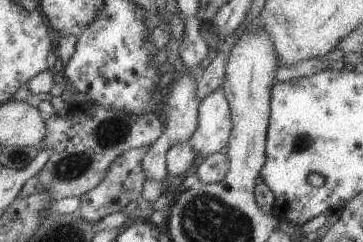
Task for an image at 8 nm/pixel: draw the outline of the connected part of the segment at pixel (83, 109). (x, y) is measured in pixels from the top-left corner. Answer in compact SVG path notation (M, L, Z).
M69 105L54 115L43 114L47 135L37 146L39 150L49 147L51 157L39 171L37 188L45 189L54 203L64 198L81 197L95 189L111 163L125 151L151 146L164 131L161 116L155 113L133 115L119 109L105 109L103 105Z

